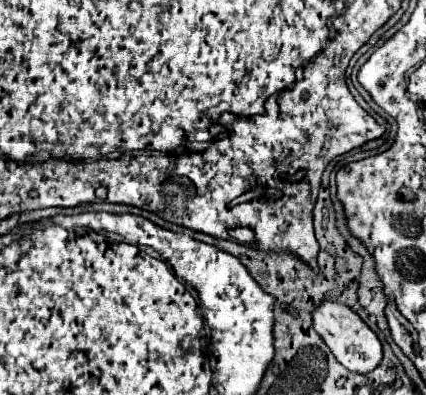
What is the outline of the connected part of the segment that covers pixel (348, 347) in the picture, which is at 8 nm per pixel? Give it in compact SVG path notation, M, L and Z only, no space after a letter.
M323 301L313 311L313 329L321 335L321 339L327 343L327 347L337 357L337 361L343 367L347 367L349 371L369 373L369 371L373 371L381 363L383 353L381 353L381 343L379 343L377 335L347 305L335 303L335 301Z

